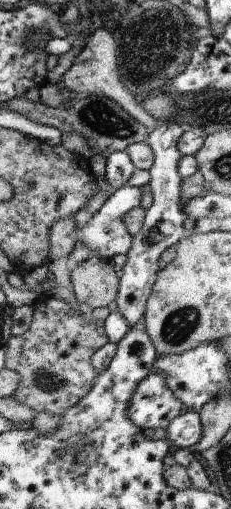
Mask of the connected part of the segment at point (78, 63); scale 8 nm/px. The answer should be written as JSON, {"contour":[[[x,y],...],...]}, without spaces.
{"contour":[[[97,26],[97,29],[93,29],[84,47],[82,47],[81,51],[74,57],[70,67],[62,75],[61,82],[64,88],[75,93],[78,97],[94,95],[95,92],[99,92],[100,95],[114,99],[126,113],[139,123],[154,128],[154,118],[133,99],[133,96],[128,94],[126,88],[120,86],[116,58],[116,46],[114,46],[114,40],[112,40],[110,32]]]}

